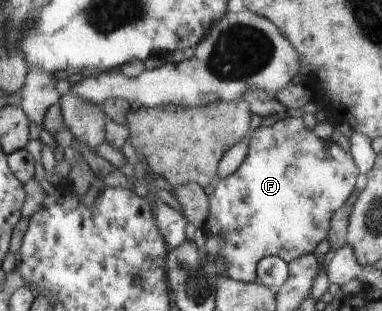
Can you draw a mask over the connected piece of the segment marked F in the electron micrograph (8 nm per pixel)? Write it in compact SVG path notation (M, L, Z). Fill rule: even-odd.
M283 116L282 118L275 119L273 121L265 122L262 126L258 127L248 138L248 155L244 159L244 163L240 165L239 169L230 177L220 179L214 192L209 195L211 209L210 215L207 217L207 222L203 226L203 230L208 237L220 235L222 237L222 250L220 253L221 260L224 262L224 271L228 278L238 282L256 282L257 281L257 265L264 259L264 257L282 256L284 263L288 264L298 257L308 255L316 250L316 247L320 245L324 239L328 236L330 230L330 221L336 210L340 209L348 197L352 195L354 191L354 183L356 183L356 177L358 177L358 167L354 165L350 153L346 153L344 149L340 149L336 143L333 143L331 139L324 140L319 139L314 135L312 130L308 130L302 118L290 118Z

